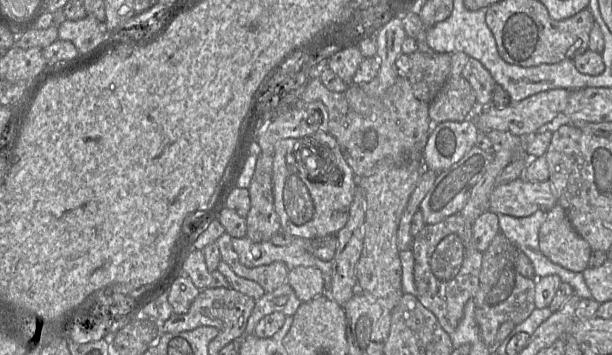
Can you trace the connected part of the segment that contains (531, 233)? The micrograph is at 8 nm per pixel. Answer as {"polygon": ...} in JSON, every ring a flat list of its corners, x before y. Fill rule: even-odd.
{"polygon":[[539,210,522,218,497,215,500,232,527,255,533,264,536,280,549,275,557,275,562,282,570,284,580,298,593,298,581,272,573,272,553,263,540,250,539,230,546,219,547,212]]}

